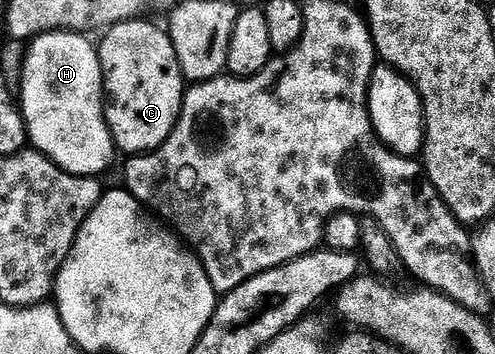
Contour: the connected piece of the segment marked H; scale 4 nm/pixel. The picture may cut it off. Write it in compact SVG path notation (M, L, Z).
M54 30L52 34L40 34L28 43L29 55L25 58L25 67L21 70L21 94L19 90L19 109L21 117L25 119L25 129L28 141L32 149L46 154L60 170L65 170L69 174L80 174L82 176L101 176L101 173L113 162L115 147L113 137L109 131L109 125L105 119L105 107L107 105L107 95L105 92L105 73L101 70L101 55L98 47L88 42L86 35L81 32L66 32L64 30Z

